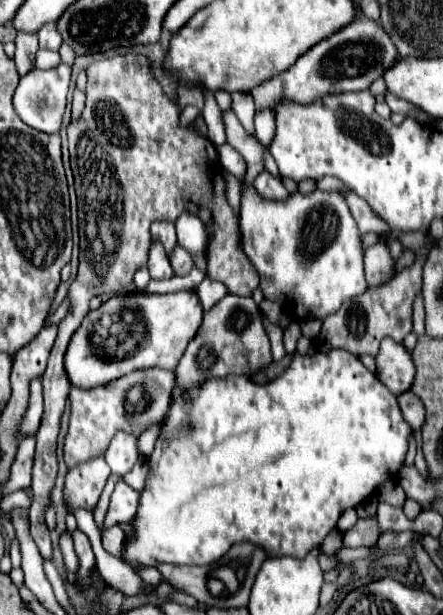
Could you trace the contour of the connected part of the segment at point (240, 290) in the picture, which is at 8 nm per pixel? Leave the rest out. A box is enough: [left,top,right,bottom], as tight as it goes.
[31,55,259,561]

